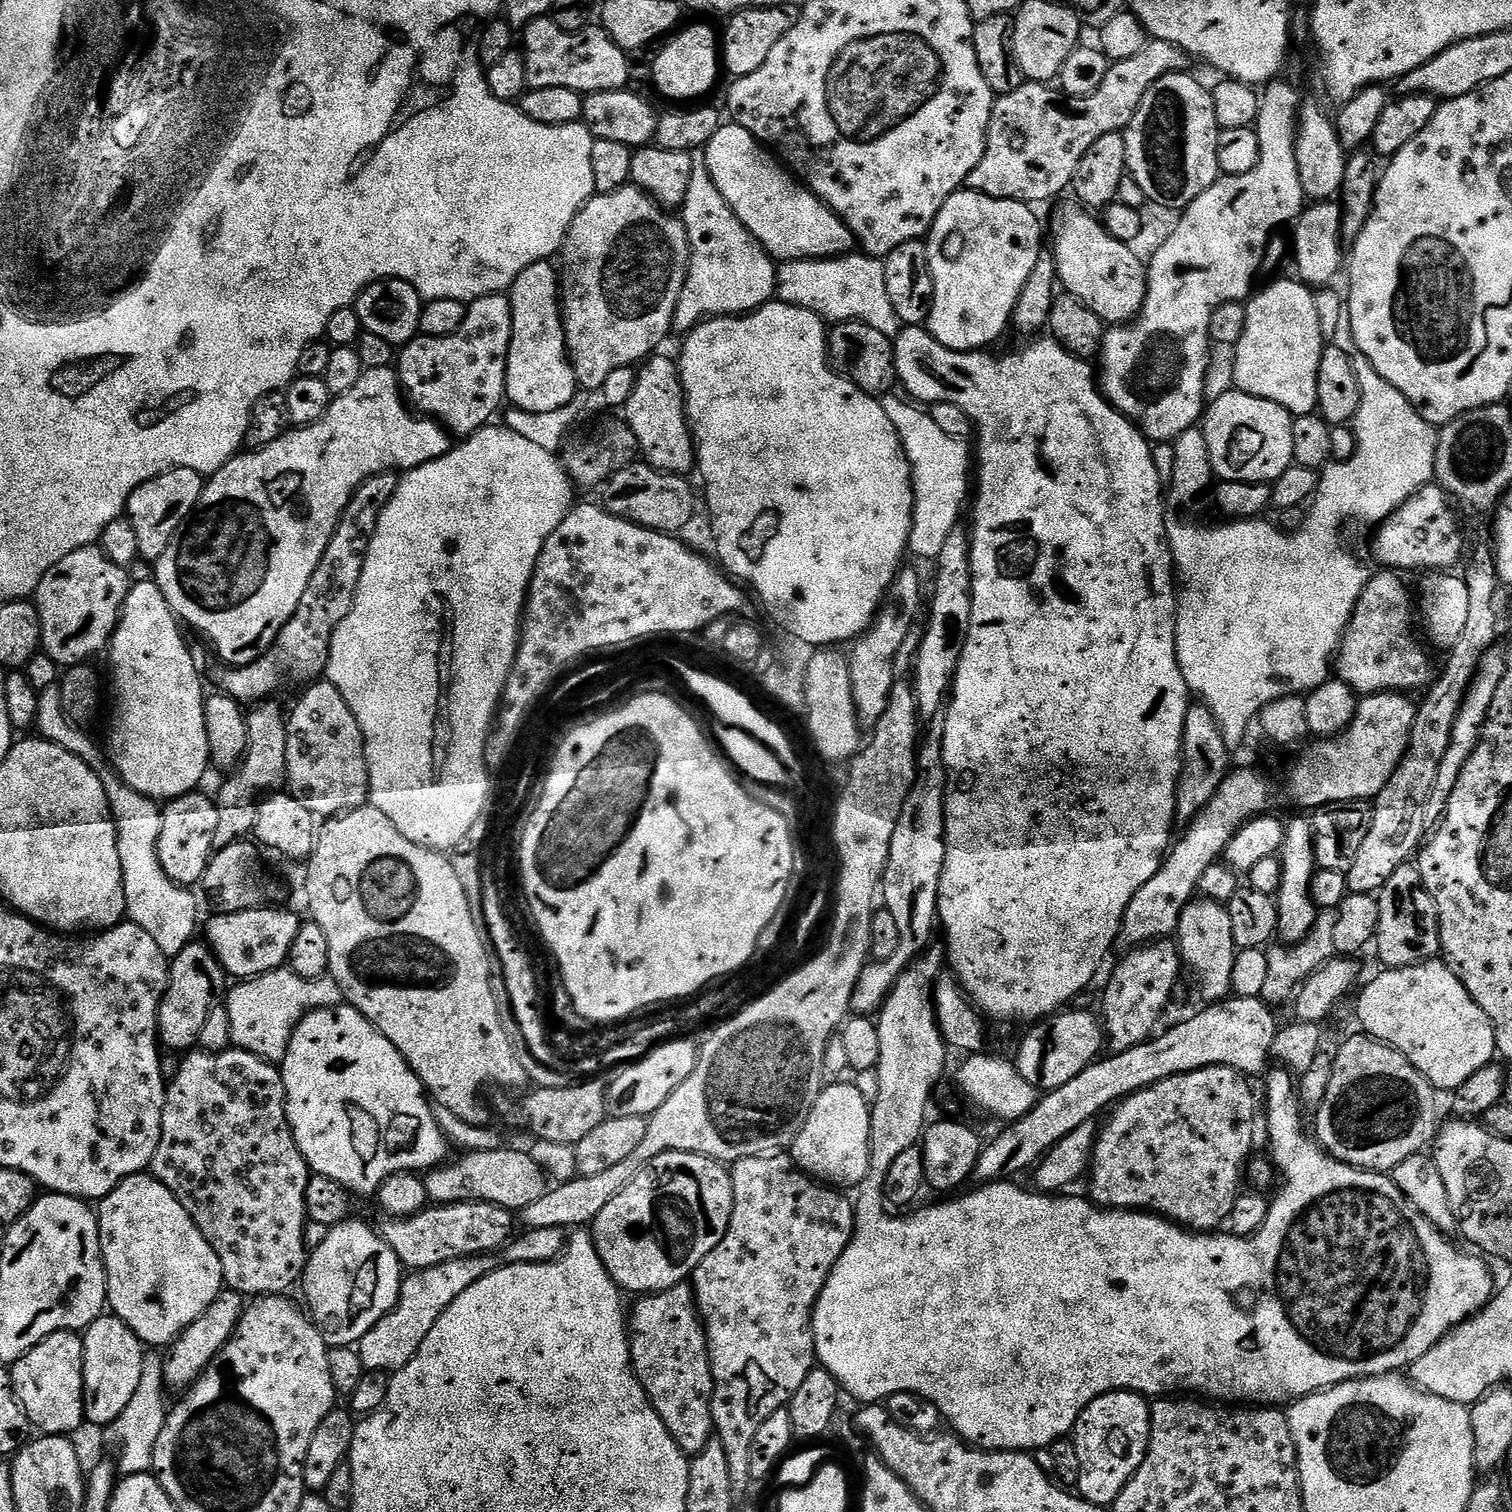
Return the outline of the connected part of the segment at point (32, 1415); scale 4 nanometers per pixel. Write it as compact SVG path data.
M65 1330L55 1332L46 1337L38 1346L11 1365L12 1385L20 1404L26 1410L28 1420L33 1429L41 1433L58 1436L61 1434L72 1434L79 1424L85 1423L84 1418L84 1341L75 1331Z

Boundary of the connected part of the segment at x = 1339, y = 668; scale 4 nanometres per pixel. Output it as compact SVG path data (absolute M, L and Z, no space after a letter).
M1380 570L1369 579L1362 590L1358 602L1354 606L1354 614L1348 623L1340 641L1340 651L1334 657L1335 675L1353 689L1356 694L1371 694L1374 692L1403 692L1415 693L1415 688L1424 690L1434 679L1434 668L1428 661L1422 645L1416 641L1412 633L1412 614L1414 618L1414 596L1408 593L1408 588L1399 580L1397 573L1392 570Z

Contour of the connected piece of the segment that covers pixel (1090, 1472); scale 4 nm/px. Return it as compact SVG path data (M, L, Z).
M1121 1390L1102 1394L1082 1410L1074 1429L1074 1439L1078 1446L1078 1462L1082 1465L1079 1495L1091 1504L1112 1505L1130 1478L1134 1478L1148 1453L1148 1444L1152 1440L1149 1401L1139 1392Z

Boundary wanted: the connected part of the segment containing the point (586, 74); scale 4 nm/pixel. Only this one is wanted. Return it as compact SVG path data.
M551 18L535 20L522 29L524 61L529 89L569 88L581 94L627 89L629 53L605 34L603 27L564 32Z

